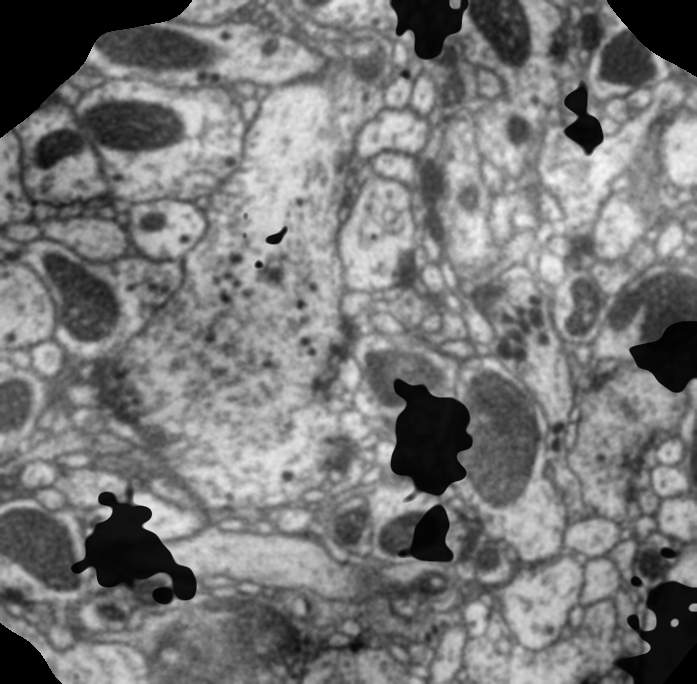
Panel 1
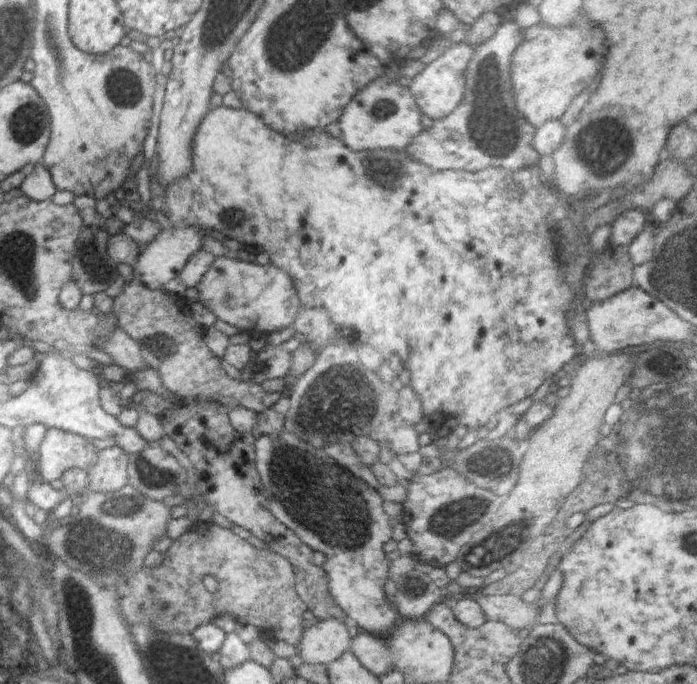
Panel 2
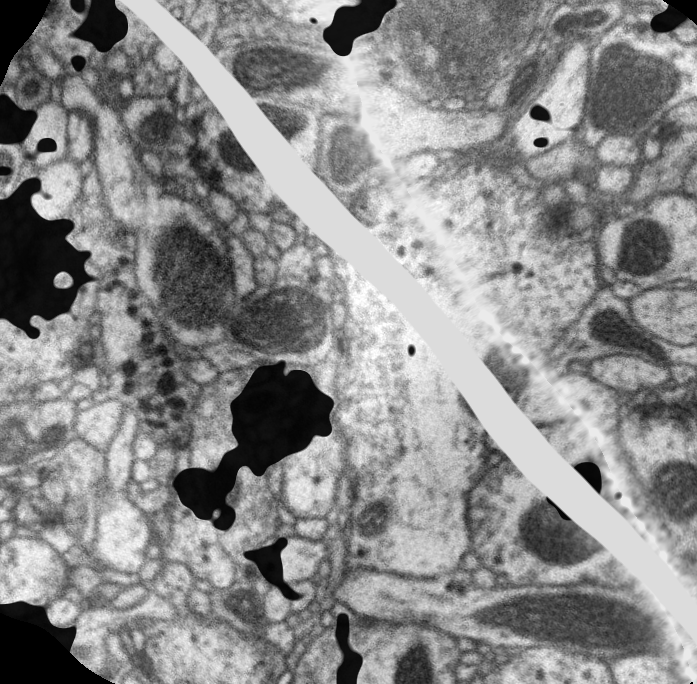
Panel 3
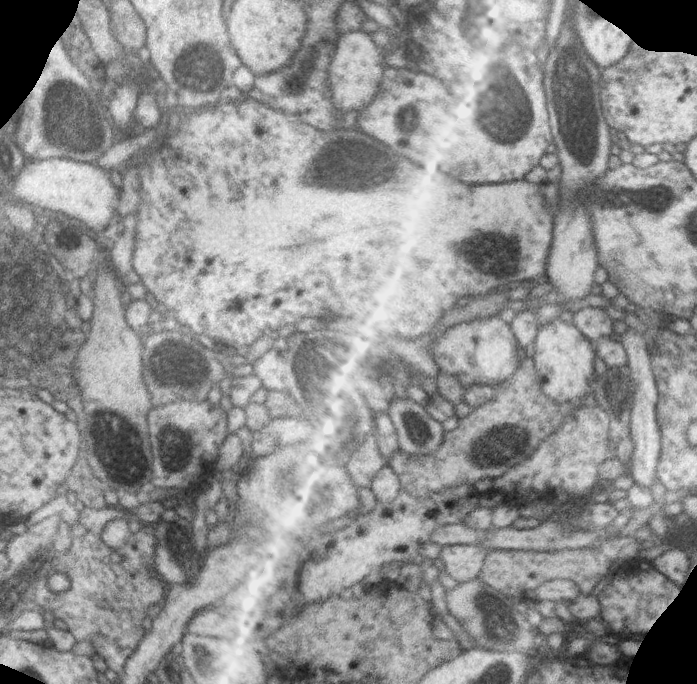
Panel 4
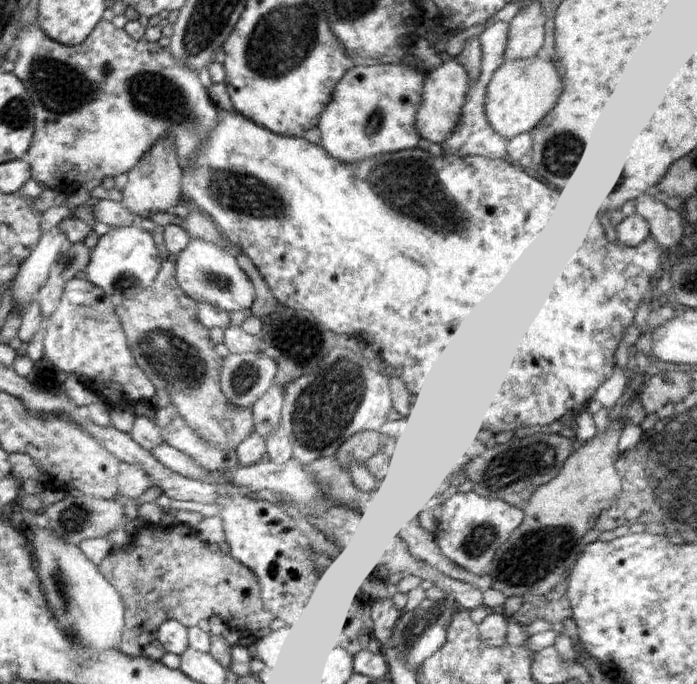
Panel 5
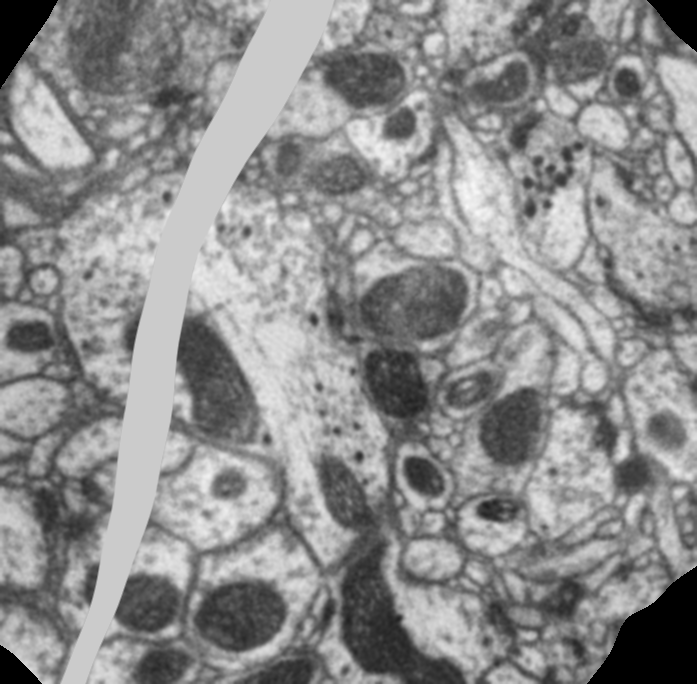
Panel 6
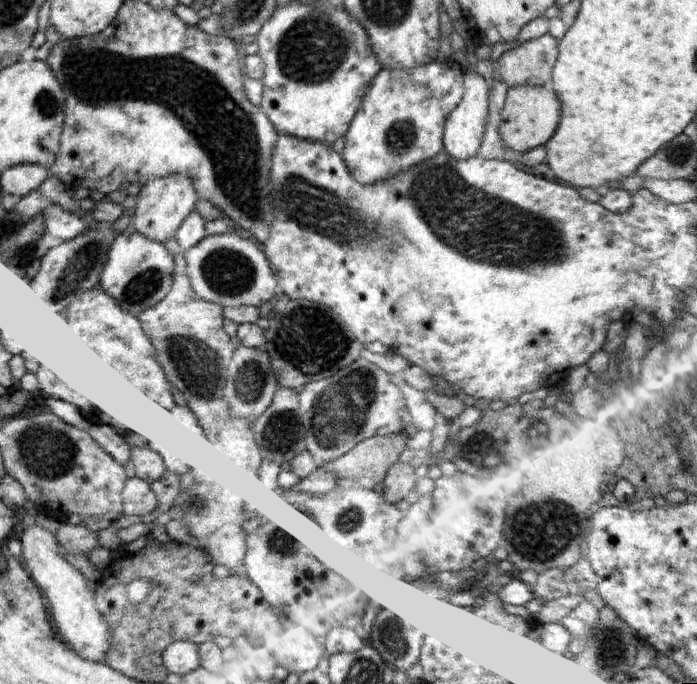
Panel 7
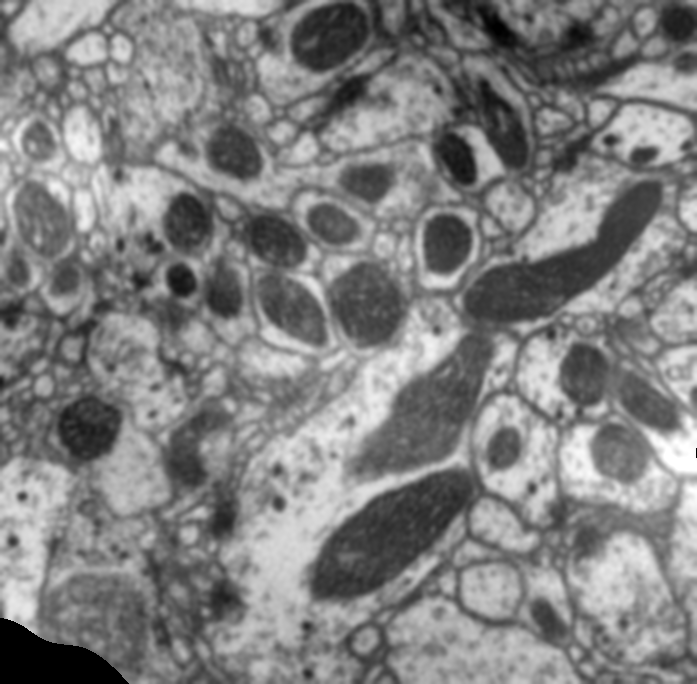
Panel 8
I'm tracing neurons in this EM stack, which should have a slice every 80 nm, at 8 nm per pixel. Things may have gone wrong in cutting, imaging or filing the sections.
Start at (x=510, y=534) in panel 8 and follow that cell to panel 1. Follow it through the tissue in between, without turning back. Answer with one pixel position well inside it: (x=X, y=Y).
(x=93, y=238)

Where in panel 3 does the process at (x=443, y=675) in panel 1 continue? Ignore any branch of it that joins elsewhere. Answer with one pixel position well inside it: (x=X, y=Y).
(x=206, y=16)

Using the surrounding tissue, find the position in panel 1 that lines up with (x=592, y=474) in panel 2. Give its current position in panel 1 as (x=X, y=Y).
(x=312, y=611)

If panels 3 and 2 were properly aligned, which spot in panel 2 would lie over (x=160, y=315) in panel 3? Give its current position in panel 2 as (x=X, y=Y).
(x=279, y=495)

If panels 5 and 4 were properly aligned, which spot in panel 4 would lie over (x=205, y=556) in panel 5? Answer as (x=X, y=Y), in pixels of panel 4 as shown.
(x=362, y=610)

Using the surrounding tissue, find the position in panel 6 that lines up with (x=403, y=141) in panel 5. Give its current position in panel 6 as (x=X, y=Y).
(x=209, y=458)

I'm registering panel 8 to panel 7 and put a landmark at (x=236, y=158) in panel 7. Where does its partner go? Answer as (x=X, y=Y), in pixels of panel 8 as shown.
(x=526, y=288)

